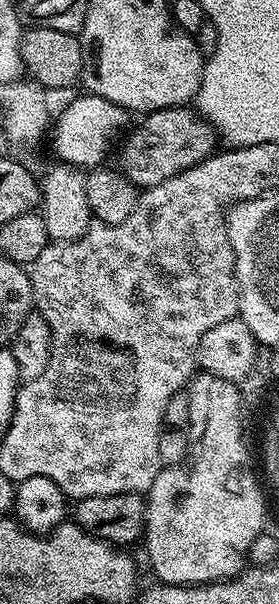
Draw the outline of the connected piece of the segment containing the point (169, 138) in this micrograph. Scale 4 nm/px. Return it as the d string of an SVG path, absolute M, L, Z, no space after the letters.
M175 105L169 109L159 109L149 113L141 121L144 122L123 138L119 146L120 165L118 164L119 172L141 190L149 189L152 185L162 183L202 163L211 157L217 148L216 130L196 112L195 108Z

